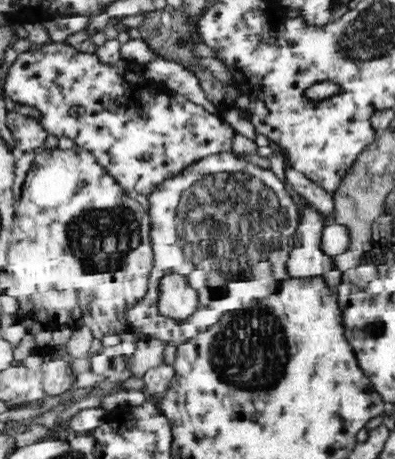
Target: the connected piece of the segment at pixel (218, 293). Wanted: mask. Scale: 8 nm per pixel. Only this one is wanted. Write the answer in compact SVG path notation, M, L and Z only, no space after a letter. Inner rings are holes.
M234 152L217 153L211 156L206 156L201 160L187 164L179 174L168 177L159 185L153 188L153 192L147 194L149 200L149 220L151 226L149 230L149 238L151 239L151 254L152 254L152 268L149 272L149 278L145 282L145 294L141 298L137 298L131 306L127 306L127 310L123 312L123 319L125 319L125 326L127 330L132 330L139 334L139 340L150 341L157 340L163 348L166 346L179 346L197 336L200 332L207 330L208 326L215 324L222 316L223 312L245 309L248 304L253 301L258 301L271 293L278 291L279 282L285 280L291 274L288 269L288 260L290 252L295 248L295 233L298 226L298 204L296 200L289 195L287 189L281 182L281 178L276 176L275 172L270 169L263 169L255 164L244 161ZM167 272L179 272L186 274L192 281L193 288L196 288L199 293L200 307L193 316L190 316L186 321L176 321L167 317L159 315L157 310L157 280L167 274Z

